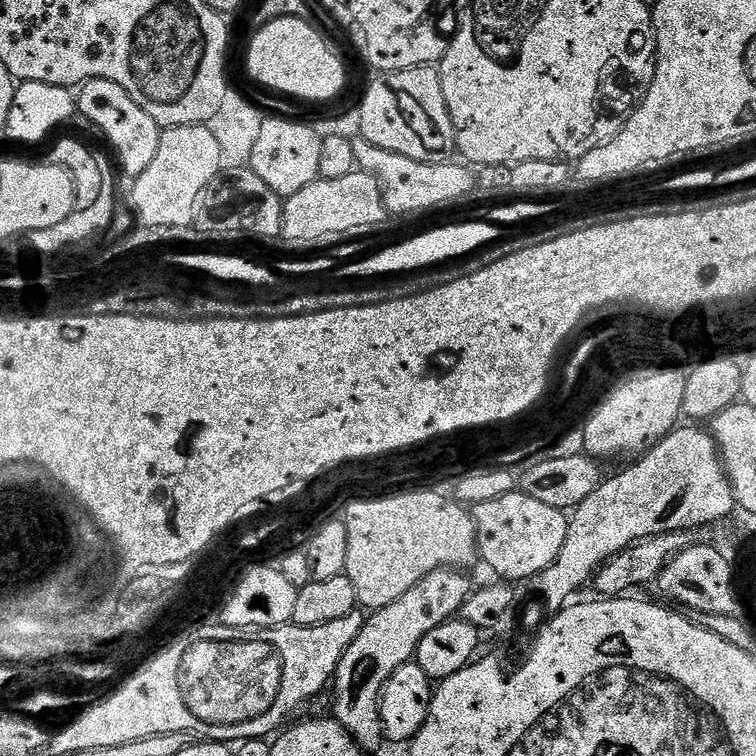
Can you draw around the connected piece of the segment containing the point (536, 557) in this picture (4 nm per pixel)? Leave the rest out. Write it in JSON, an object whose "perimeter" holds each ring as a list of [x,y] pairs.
{"perimeter":[[[522,490],[508,492],[490,502],[475,505],[476,550],[504,582],[531,581],[556,561],[564,545],[569,517],[561,509],[546,506]]]}

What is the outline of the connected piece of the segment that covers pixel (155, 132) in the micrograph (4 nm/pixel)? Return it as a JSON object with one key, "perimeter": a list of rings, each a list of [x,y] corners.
{"perimeter":[[[88,81],[78,92],[78,112],[94,127],[104,131],[105,138],[112,143],[112,148],[116,151],[116,156],[120,159],[128,178],[141,176],[146,166],[154,162],[154,154],[158,154],[162,129],[154,122],[154,118],[150,118],[150,114],[146,114],[142,106],[138,106],[138,102],[134,102],[134,98],[130,98],[130,94],[126,94],[126,90],[122,90],[122,86],[118,86],[118,82]]]}

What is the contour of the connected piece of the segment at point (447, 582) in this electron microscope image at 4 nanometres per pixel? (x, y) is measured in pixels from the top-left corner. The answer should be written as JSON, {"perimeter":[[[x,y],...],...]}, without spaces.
{"perimeter":[[[449,566],[446,568],[439,568],[430,574],[426,574],[413,588],[406,590],[406,594],[402,594],[402,598],[398,598],[394,602],[390,602],[390,606],[385,608],[377,608],[371,613],[370,619],[365,623],[364,630],[361,632],[360,637],[346,650],[346,654],[342,654],[342,658],[336,667],[336,675],[334,677],[334,688],[336,684],[336,712],[334,712],[334,719],[336,719],[347,732],[353,736],[356,743],[365,750],[376,748],[382,744],[384,740],[384,727],[382,726],[382,718],[380,717],[380,694],[384,691],[386,682],[394,674],[394,670],[398,670],[398,666],[409,663],[415,657],[418,646],[422,642],[422,638],[426,638],[426,634],[430,634],[430,630],[434,630],[434,626],[442,626],[446,621],[453,619],[463,609],[465,600],[472,595],[474,591],[474,584],[471,584],[466,577],[463,576],[463,571],[457,570],[455,567]]]}

